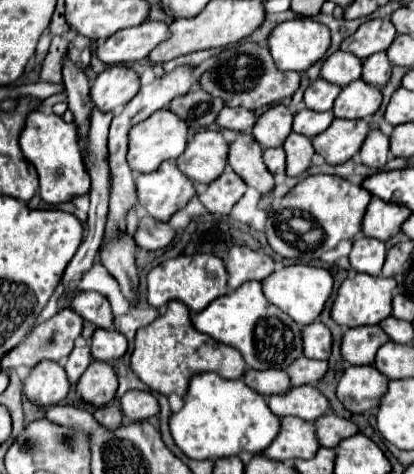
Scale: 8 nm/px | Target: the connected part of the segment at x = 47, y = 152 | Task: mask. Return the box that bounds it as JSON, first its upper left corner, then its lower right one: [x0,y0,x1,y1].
[20,112,90,204]

